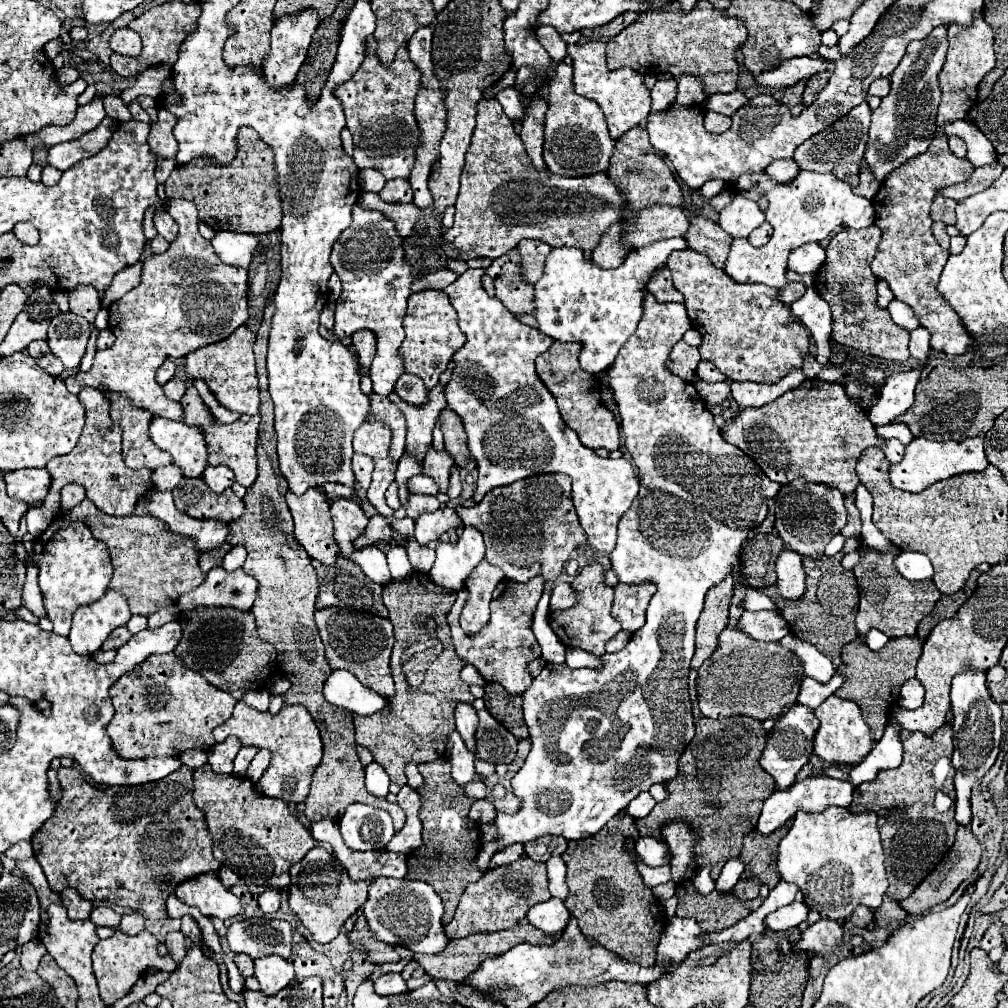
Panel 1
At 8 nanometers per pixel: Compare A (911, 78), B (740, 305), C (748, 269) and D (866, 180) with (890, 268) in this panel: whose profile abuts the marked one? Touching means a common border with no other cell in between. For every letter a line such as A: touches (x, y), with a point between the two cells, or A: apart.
A: touches (910, 159)
B: apart
C: touches (874, 212)
D: touches (877, 192)

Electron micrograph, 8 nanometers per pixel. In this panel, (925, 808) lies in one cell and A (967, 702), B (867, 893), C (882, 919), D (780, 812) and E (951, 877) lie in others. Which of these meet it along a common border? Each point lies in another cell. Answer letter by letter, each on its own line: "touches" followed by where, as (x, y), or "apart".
A: touches (954, 774)
B: touches (880, 842)
C: touches (891, 898)
D: touches (852, 796)
E: touches (933, 868)

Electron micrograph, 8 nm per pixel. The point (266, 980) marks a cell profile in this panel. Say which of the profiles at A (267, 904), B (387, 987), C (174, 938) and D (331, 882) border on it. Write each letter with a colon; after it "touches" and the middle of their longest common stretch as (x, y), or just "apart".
A: apart
B: apart
C: apart
D: apart

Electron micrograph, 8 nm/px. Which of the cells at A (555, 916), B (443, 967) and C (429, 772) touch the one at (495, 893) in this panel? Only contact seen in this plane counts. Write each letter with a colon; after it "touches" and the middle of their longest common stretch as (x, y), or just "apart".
A: touches (535, 904)
B: touches (484, 931)
C: touches (459, 898)

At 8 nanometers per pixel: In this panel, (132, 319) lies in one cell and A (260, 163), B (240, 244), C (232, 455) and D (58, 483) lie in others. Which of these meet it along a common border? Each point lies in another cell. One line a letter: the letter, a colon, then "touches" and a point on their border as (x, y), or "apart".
A: touches (188, 200)
B: touches (219, 256)
C: touches (183, 411)
D: touches (90, 388)

